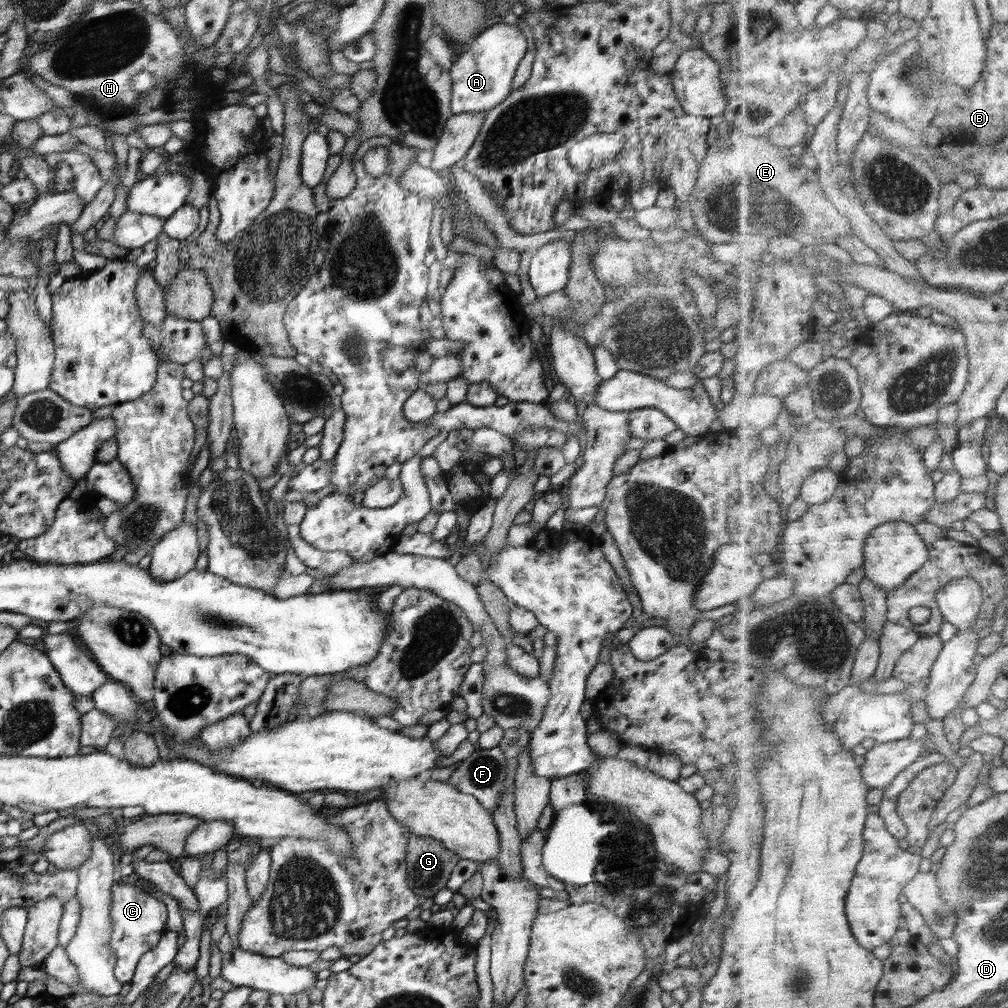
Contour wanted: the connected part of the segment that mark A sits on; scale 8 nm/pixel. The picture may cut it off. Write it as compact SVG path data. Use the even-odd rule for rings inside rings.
M493 21L475 38L468 50L461 54L450 68L451 111L484 113L498 106L513 91L512 83L519 62L528 52L528 42L518 25Z

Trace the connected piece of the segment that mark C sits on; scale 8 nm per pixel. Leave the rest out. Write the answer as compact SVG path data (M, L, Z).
M119 881L112 886L111 896L112 936L109 945L117 956L115 977L127 985L134 976L142 954L152 950L166 932L167 910L164 902L154 898L146 890Z

